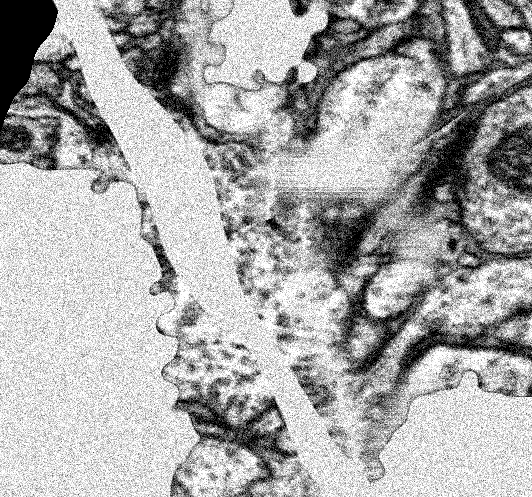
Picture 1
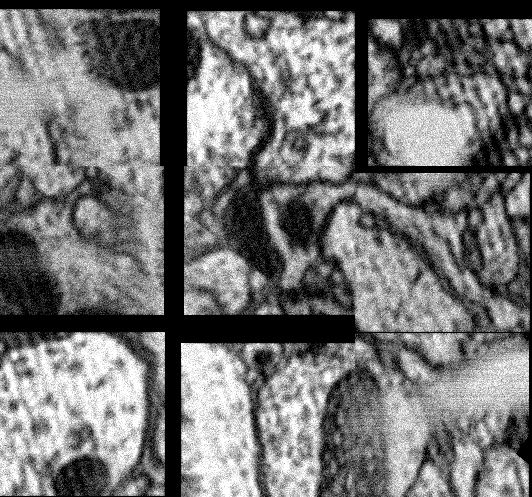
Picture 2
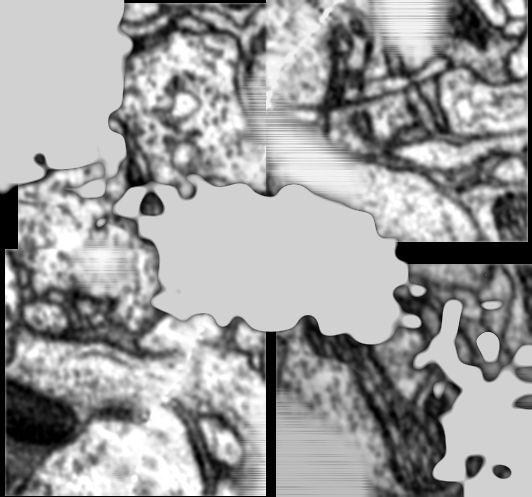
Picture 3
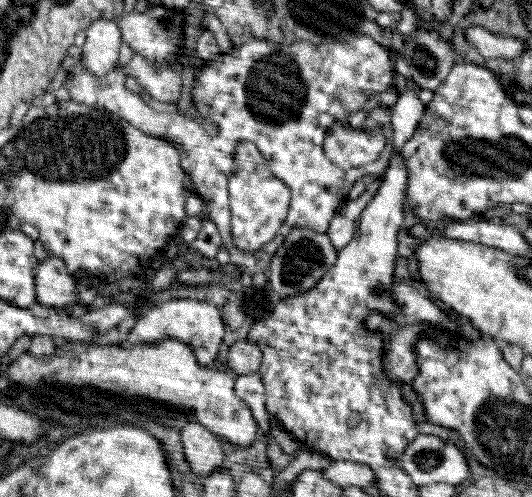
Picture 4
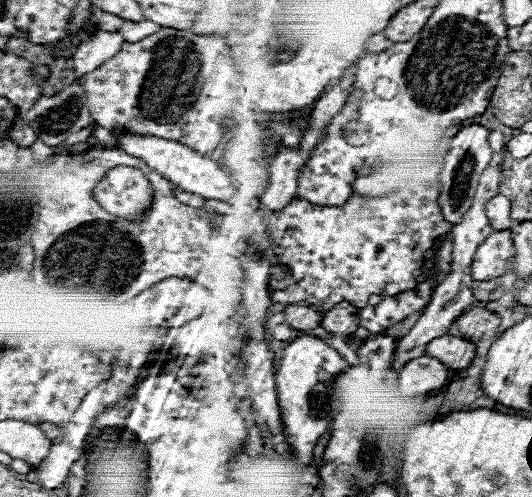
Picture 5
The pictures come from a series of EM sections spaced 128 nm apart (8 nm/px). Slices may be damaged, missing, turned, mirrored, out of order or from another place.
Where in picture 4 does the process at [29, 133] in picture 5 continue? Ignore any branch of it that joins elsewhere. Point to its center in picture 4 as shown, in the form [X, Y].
[386, 20]

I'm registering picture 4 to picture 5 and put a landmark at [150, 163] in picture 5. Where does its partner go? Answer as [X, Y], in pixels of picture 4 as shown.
[388, 144]

